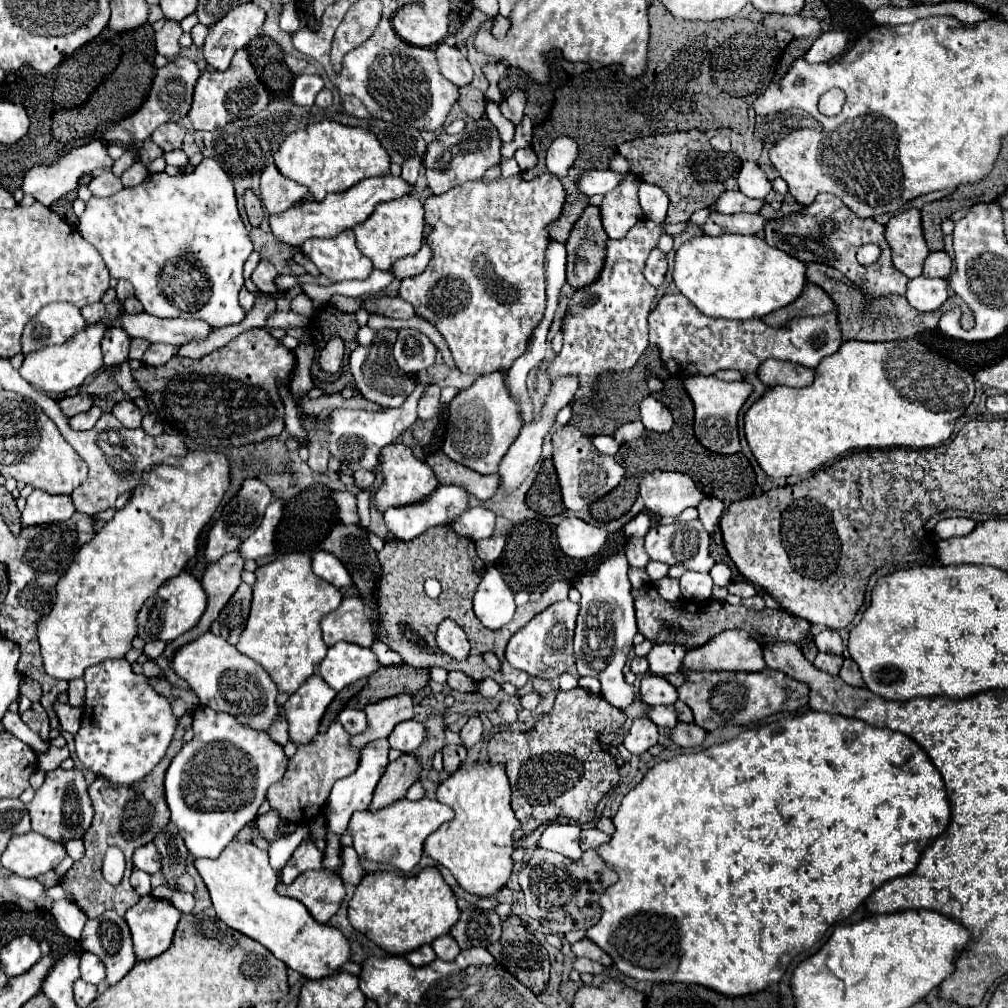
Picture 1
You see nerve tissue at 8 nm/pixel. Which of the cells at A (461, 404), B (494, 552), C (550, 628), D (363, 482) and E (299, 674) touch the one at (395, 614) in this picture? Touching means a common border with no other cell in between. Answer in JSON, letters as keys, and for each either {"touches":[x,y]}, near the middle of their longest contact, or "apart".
{"A":"apart","B":{"touches":[478,556]},"C":{"touches":[517,631]},"D":"apart","E":"apart"}

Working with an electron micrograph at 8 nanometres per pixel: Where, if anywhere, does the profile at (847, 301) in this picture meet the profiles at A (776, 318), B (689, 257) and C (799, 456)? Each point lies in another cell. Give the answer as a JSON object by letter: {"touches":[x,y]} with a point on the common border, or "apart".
{"A":{"touches":[825,292]},"B":{"touches":[805,273]},"C":{"touches":[878,341]}}

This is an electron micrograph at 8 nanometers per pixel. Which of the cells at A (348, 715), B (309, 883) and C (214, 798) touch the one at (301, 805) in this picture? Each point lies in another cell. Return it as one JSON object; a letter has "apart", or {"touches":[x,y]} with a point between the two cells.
{"A":{"touches":[343,727]},"B":"apart","C":{"touches":[278,780]}}

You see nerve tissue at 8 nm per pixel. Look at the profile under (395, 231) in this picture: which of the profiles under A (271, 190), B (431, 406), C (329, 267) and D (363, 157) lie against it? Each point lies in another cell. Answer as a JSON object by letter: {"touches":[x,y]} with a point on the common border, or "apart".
{"A":"apart","B":"apart","C":{"touches":[360,250]},"D":"apart"}

